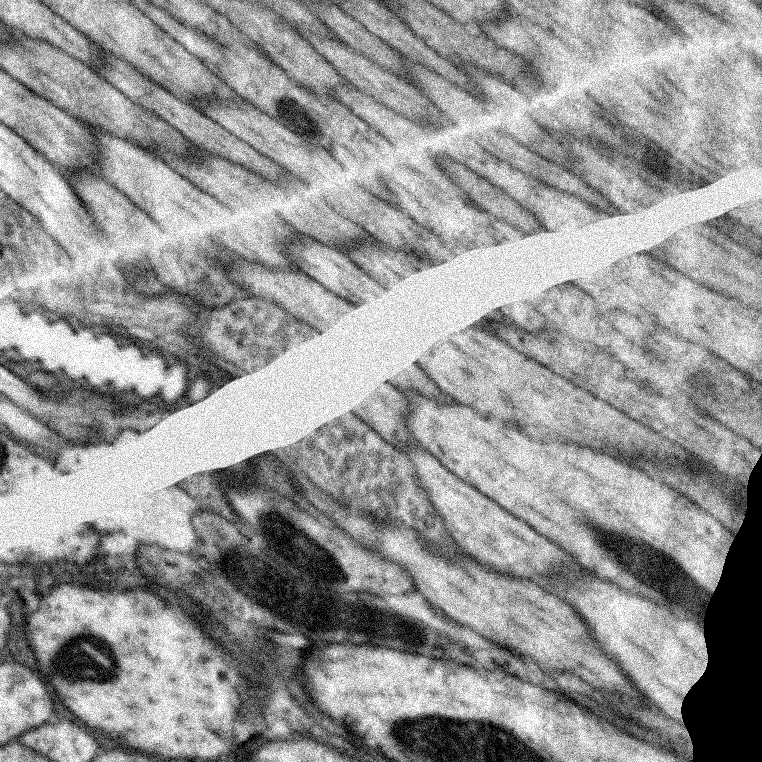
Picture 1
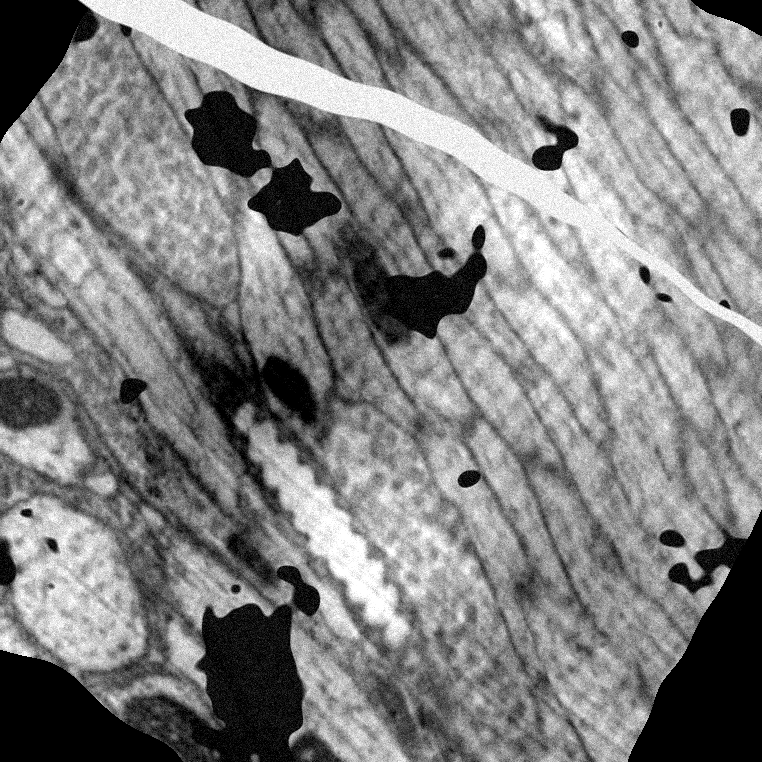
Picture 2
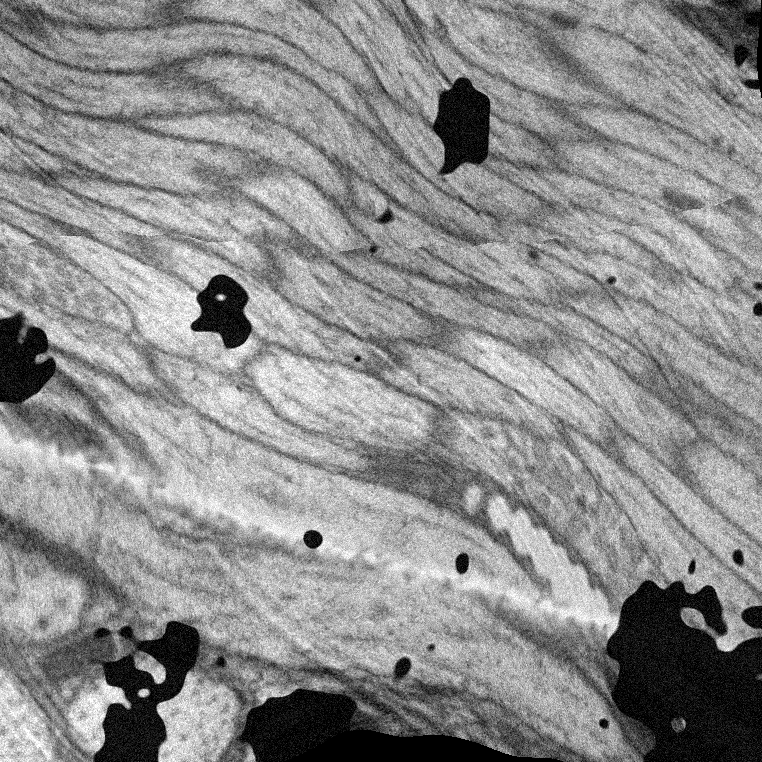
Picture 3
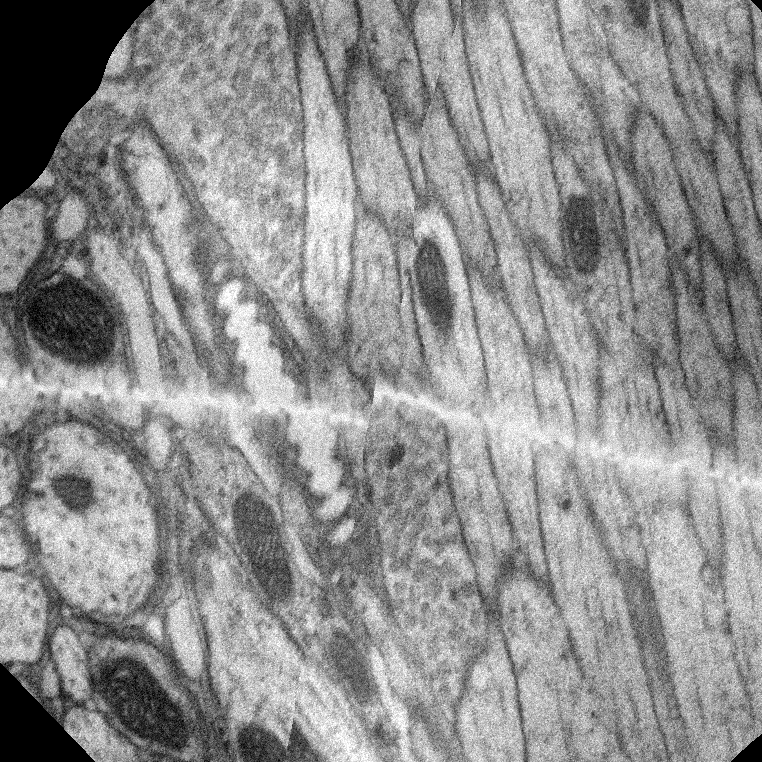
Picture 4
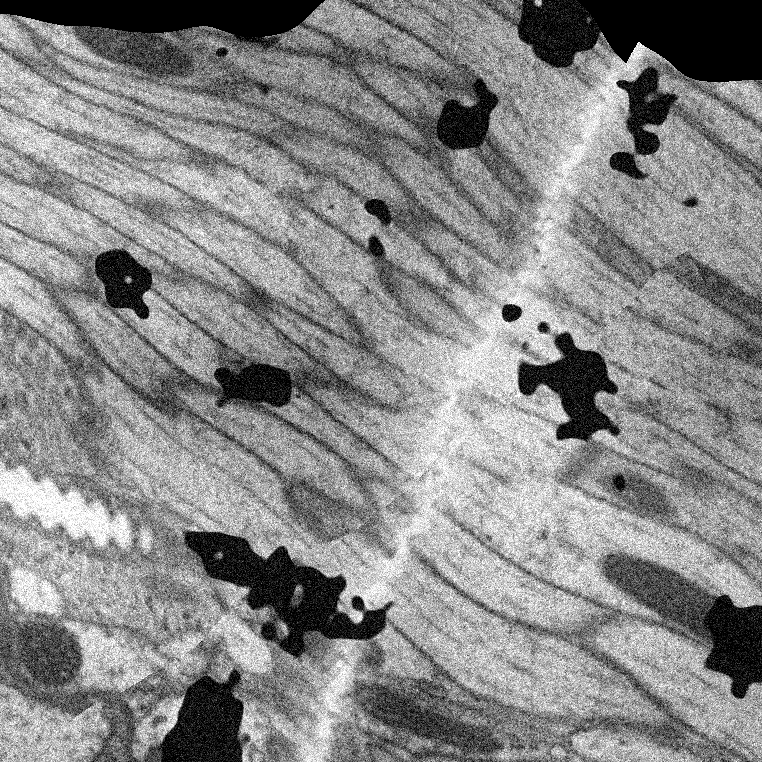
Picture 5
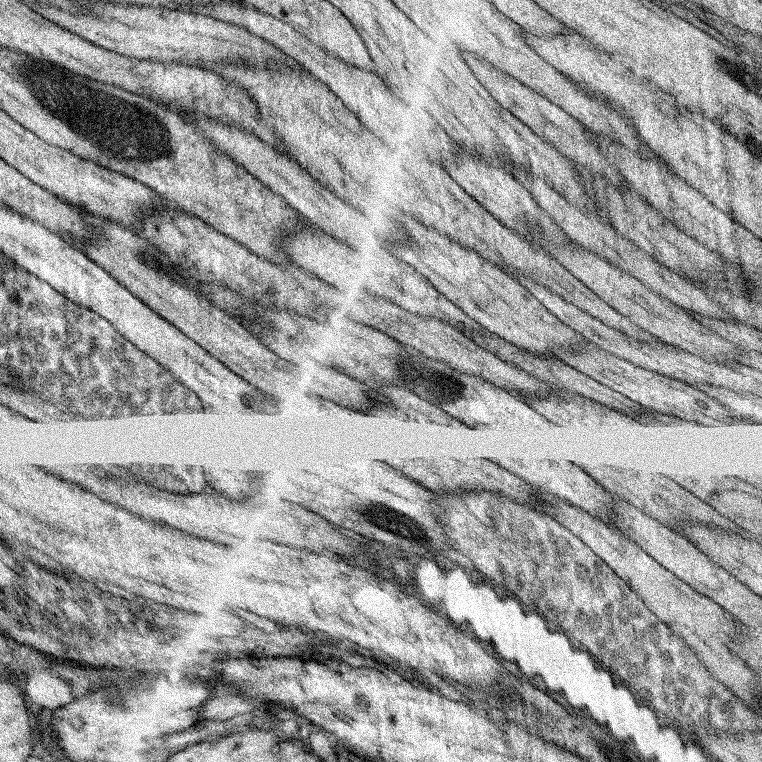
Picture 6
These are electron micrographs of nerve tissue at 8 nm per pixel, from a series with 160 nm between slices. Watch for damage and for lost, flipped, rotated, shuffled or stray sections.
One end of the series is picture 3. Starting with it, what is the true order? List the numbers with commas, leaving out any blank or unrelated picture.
3, 6, 2, 4, 1, 5

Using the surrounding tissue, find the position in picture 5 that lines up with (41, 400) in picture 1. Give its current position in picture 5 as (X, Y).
(103, 588)

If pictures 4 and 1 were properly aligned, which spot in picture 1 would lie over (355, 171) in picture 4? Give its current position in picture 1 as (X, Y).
(81, 190)

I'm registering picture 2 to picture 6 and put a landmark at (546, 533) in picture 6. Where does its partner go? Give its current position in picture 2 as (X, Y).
(448, 518)

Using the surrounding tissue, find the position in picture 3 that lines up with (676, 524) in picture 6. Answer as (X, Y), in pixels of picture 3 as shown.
(603, 395)

